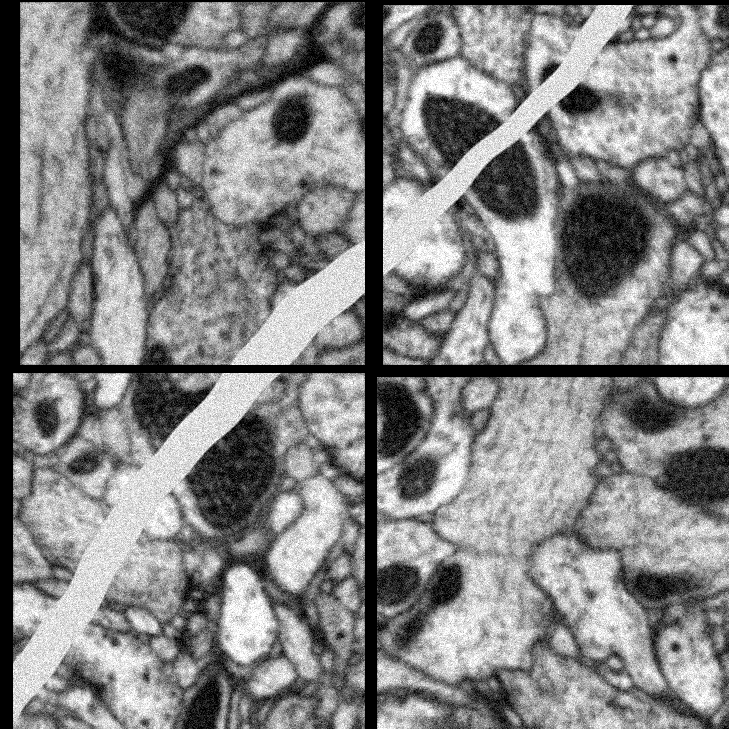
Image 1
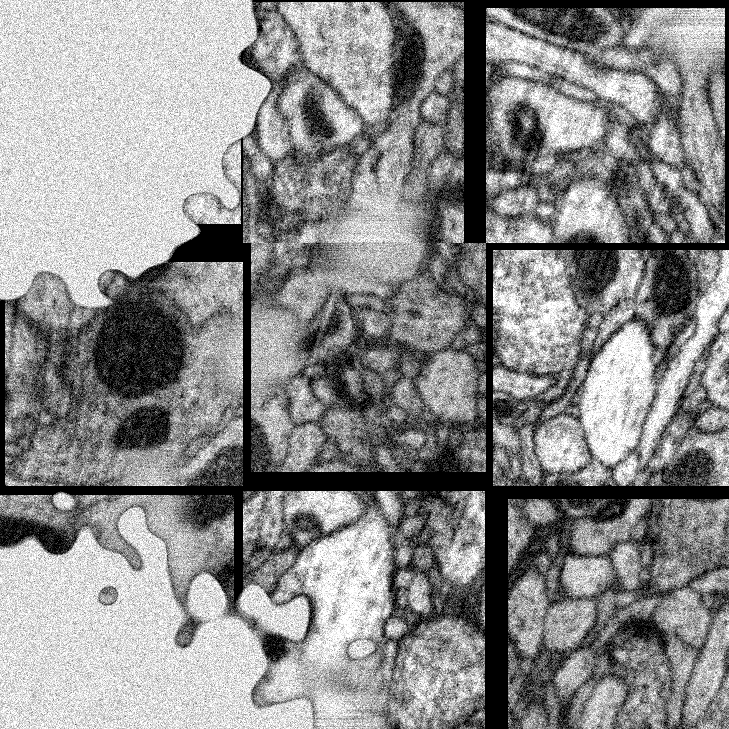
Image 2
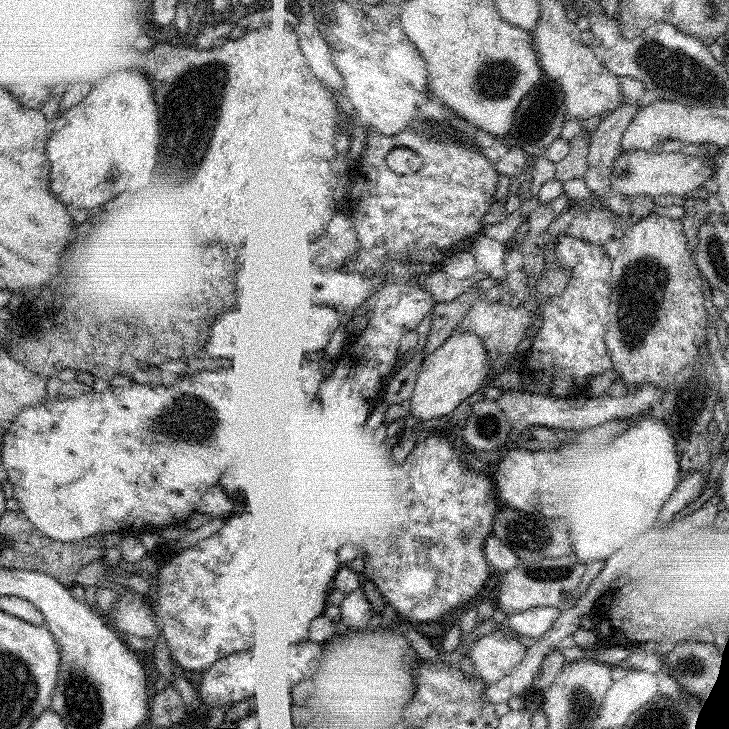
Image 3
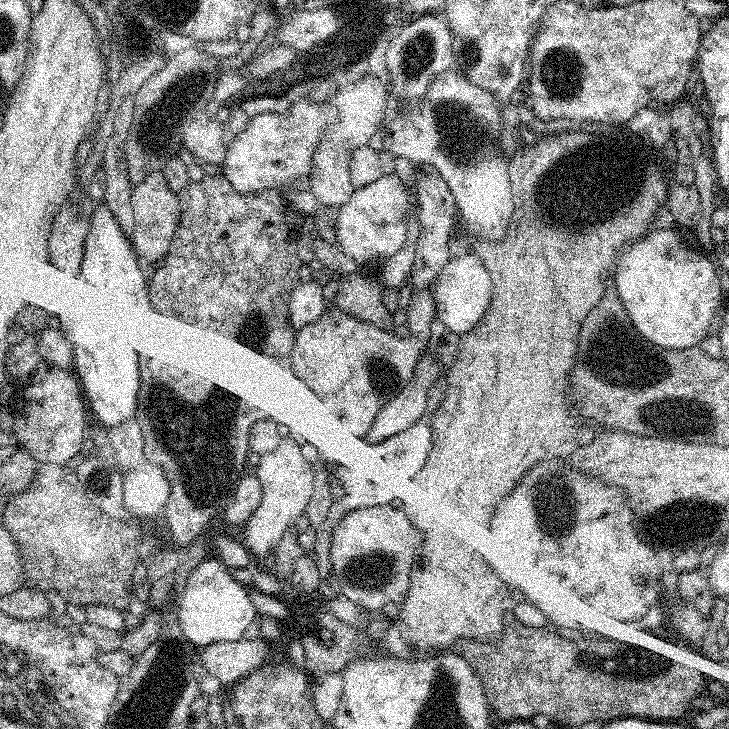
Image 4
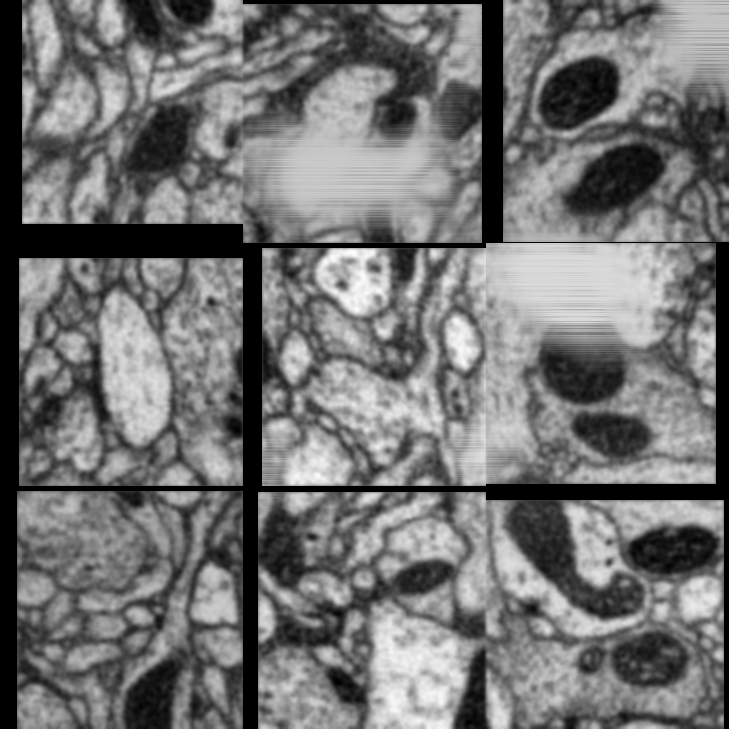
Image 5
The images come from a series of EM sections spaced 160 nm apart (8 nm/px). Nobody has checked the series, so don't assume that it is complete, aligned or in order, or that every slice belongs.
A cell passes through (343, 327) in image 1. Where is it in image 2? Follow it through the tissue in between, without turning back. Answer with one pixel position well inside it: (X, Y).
(522, 386)

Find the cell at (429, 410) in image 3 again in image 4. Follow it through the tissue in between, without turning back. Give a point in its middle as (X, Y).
(286, 477)

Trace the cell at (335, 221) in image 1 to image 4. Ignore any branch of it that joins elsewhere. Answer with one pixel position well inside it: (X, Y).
(362, 105)

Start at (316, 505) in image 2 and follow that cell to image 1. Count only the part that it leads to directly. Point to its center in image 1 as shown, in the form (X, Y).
(395, 558)

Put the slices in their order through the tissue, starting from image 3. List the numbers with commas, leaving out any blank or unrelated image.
3, 2, 5, 4, 1

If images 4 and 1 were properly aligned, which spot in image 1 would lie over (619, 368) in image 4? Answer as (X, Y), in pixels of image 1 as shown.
(641, 406)

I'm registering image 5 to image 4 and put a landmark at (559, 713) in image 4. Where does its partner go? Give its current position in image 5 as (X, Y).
(574, 725)

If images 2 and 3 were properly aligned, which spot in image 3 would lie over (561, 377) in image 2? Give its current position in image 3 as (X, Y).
(570, 424)

